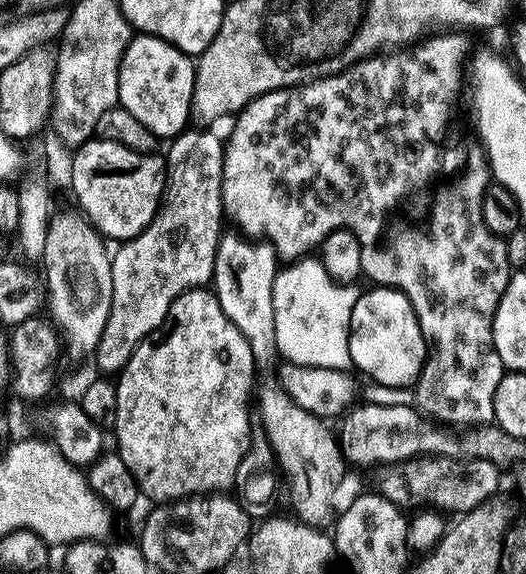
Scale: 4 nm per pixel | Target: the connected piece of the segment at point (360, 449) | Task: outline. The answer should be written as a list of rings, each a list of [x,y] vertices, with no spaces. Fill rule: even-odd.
[[[369,403],[366,407],[357,405],[344,416],[339,442],[341,454],[350,464],[358,463],[361,467],[369,467],[372,463],[394,463],[400,465],[406,459],[415,459],[426,453],[452,456],[453,439],[440,431],[440,426],[434,425],[416,406],[408,407],[405,403]]]

